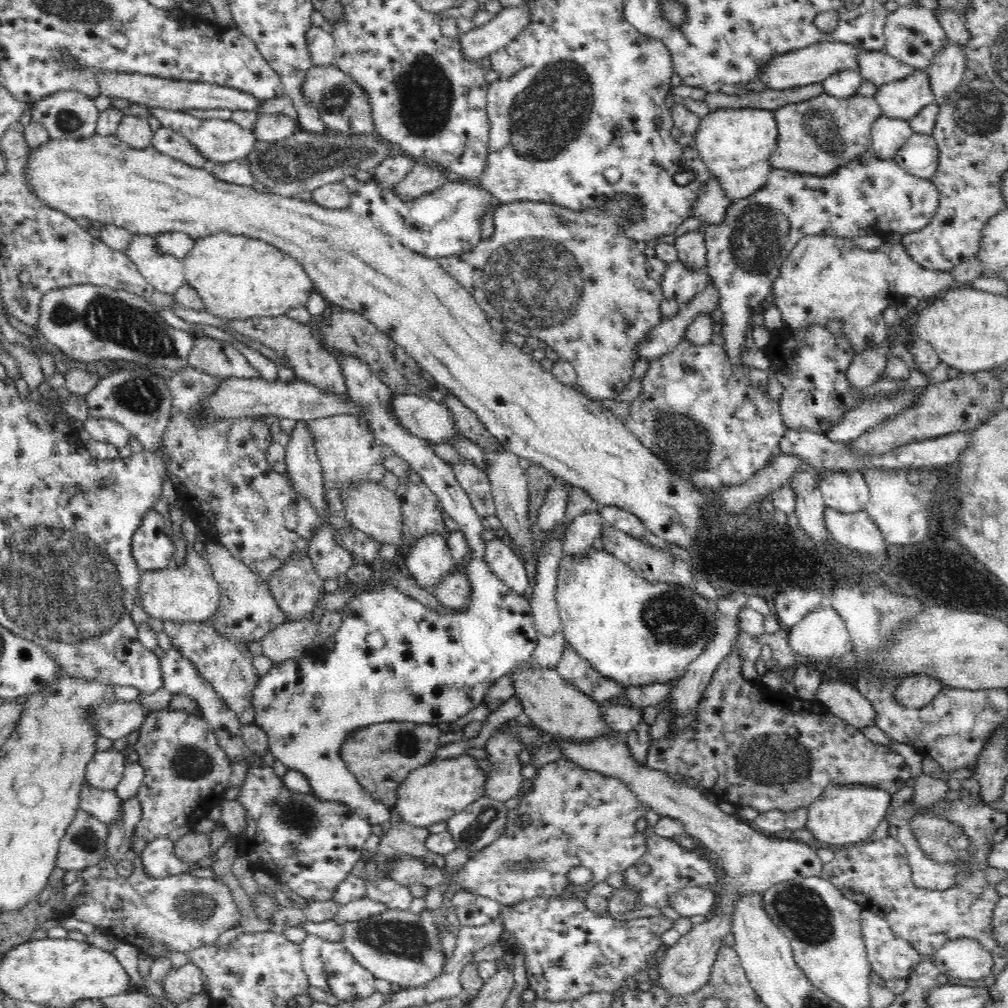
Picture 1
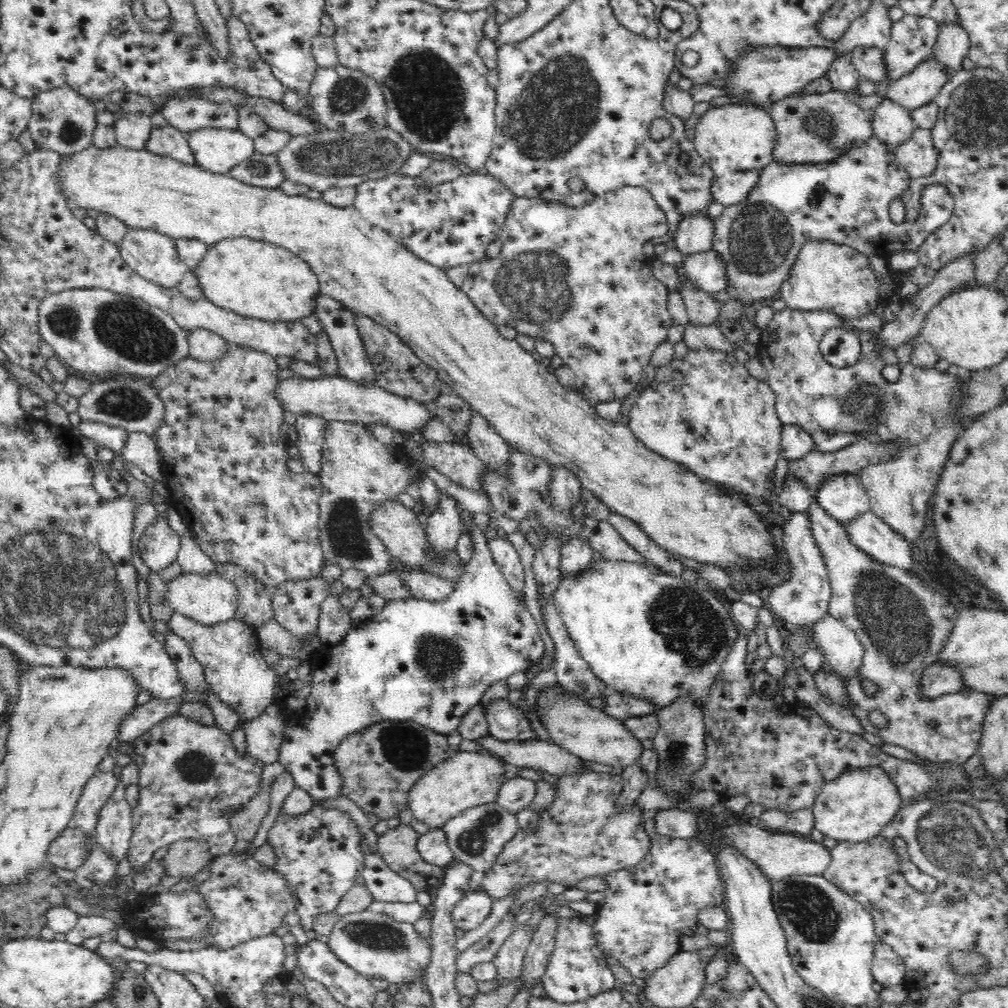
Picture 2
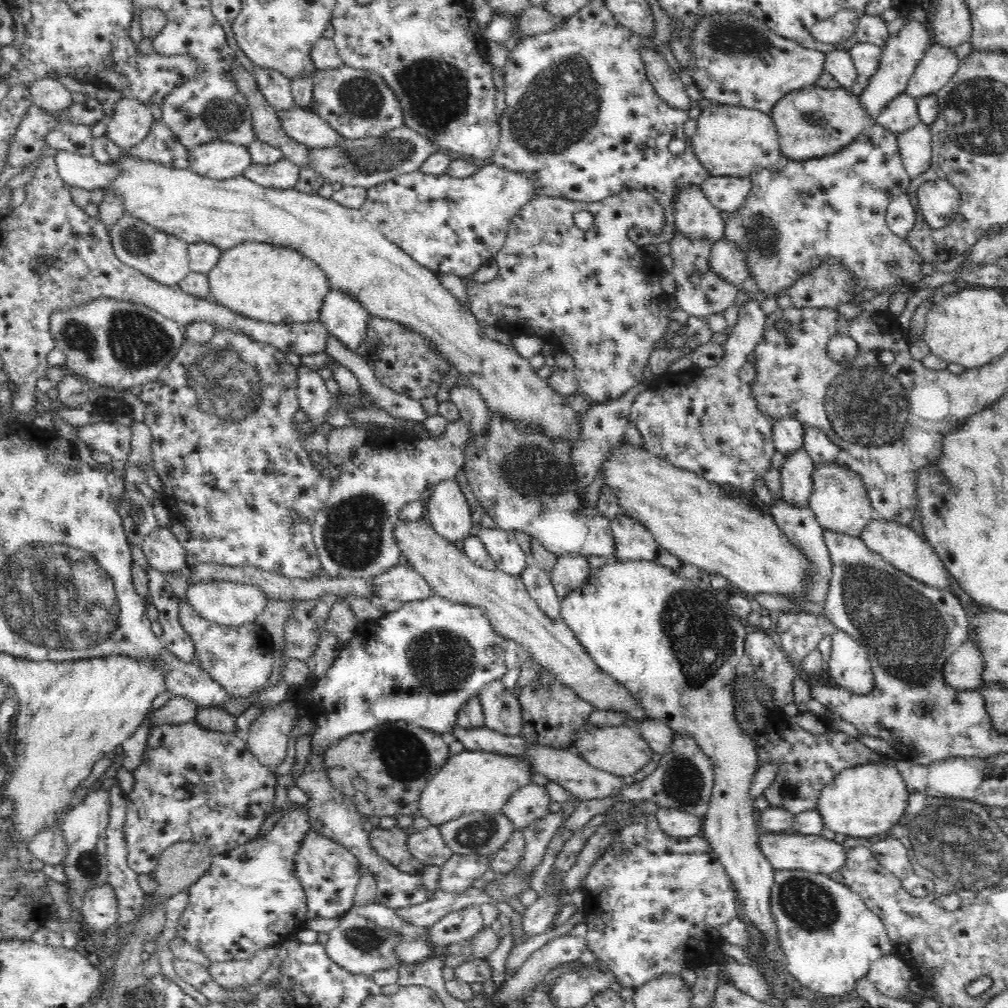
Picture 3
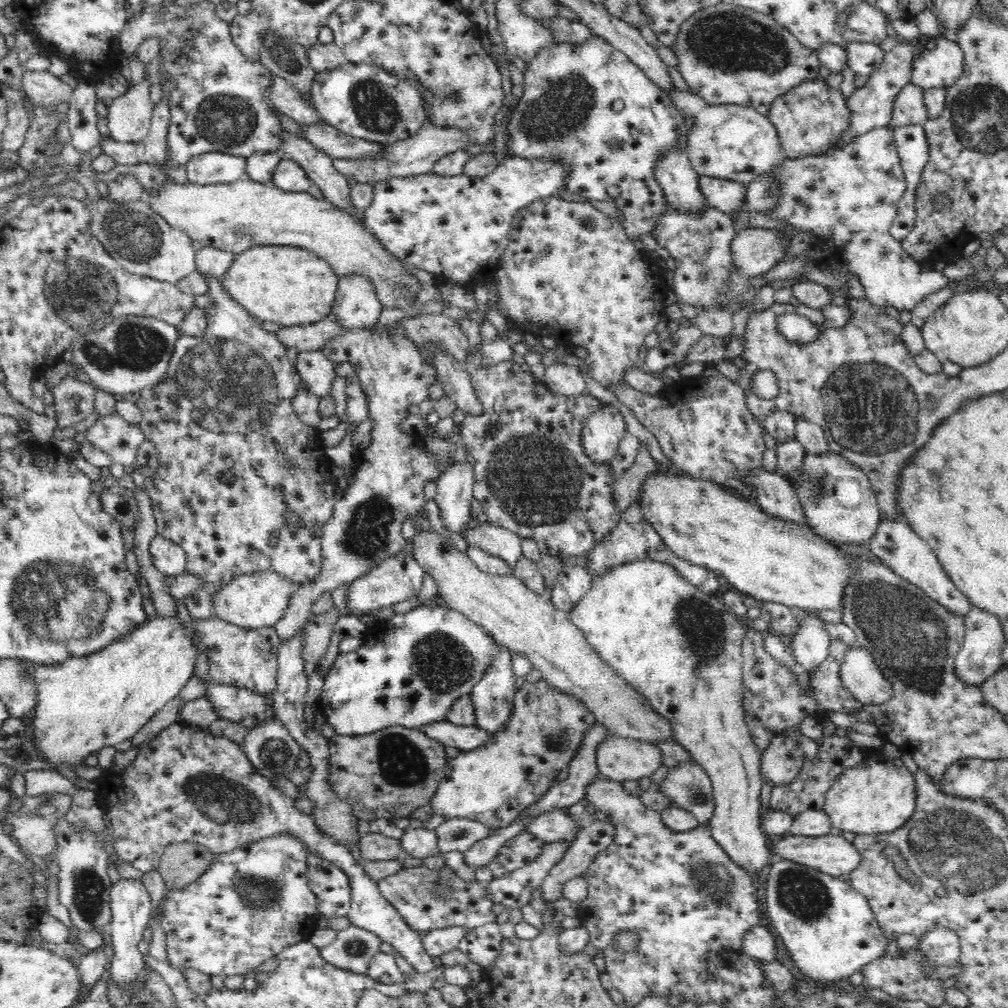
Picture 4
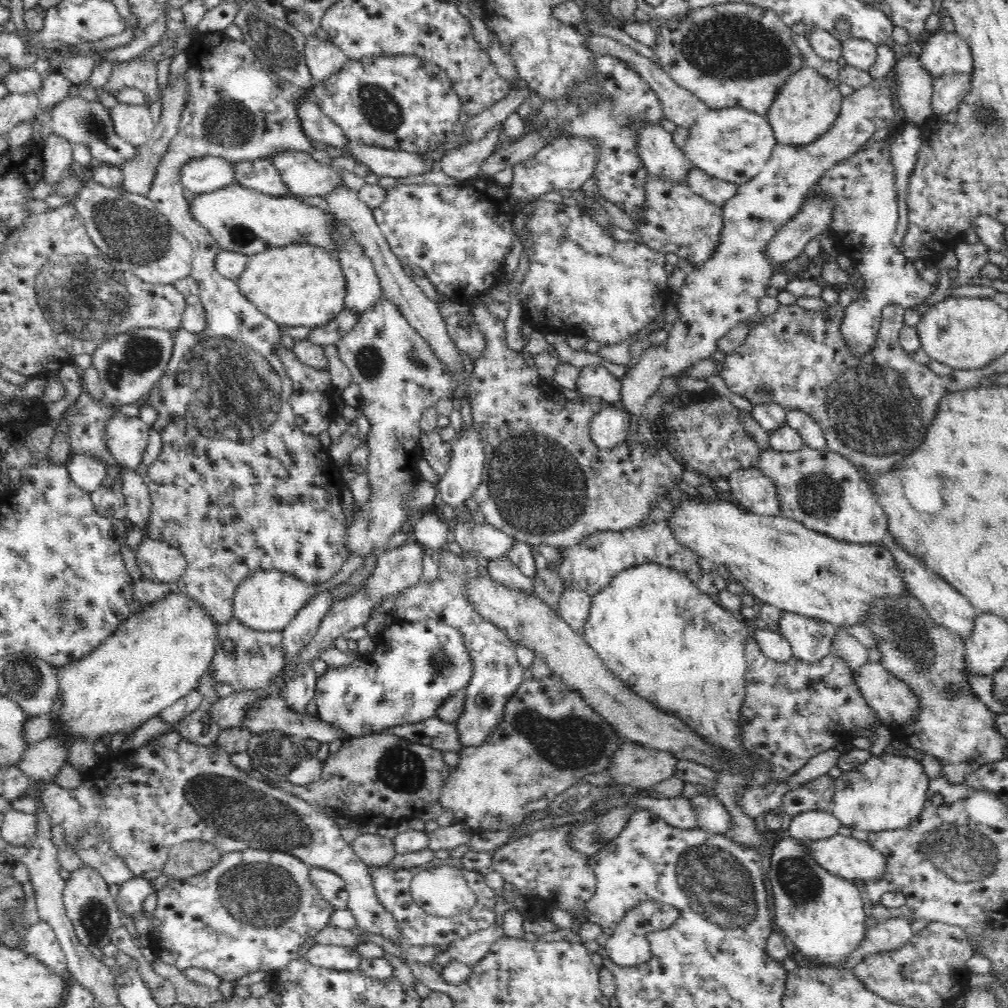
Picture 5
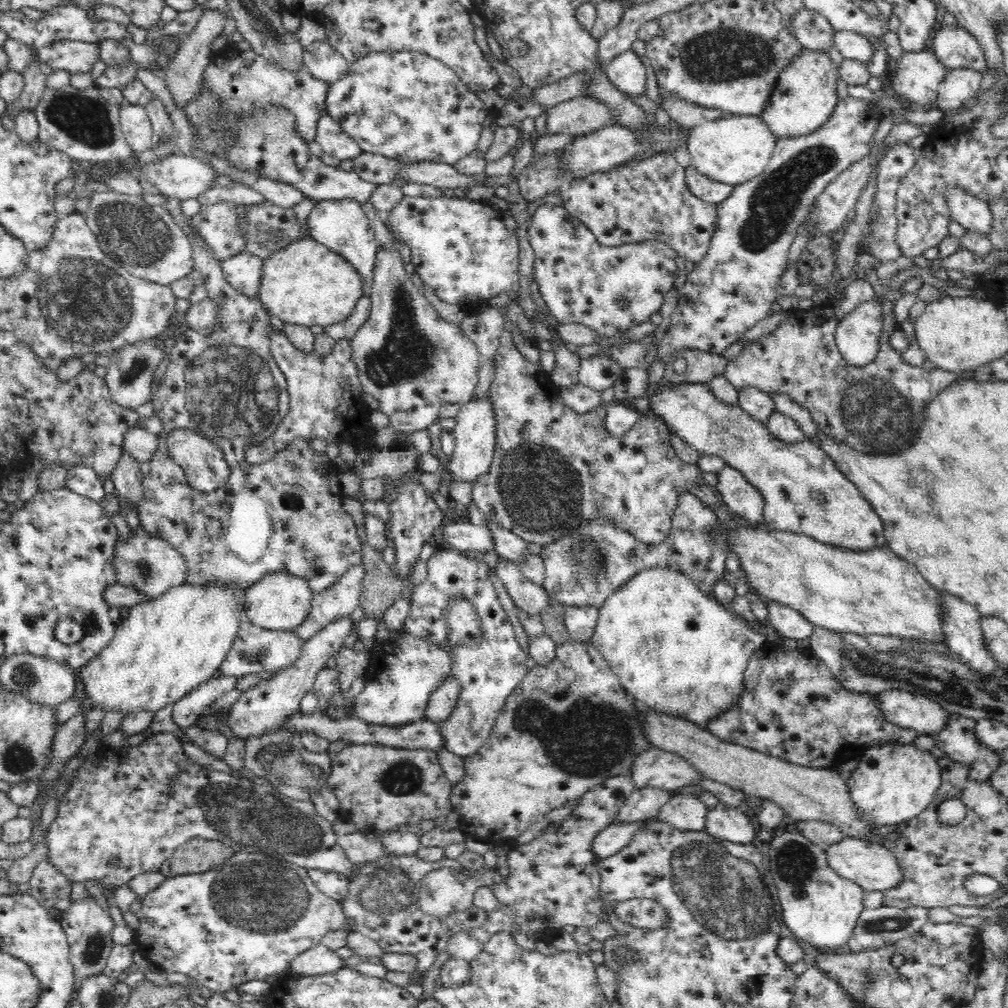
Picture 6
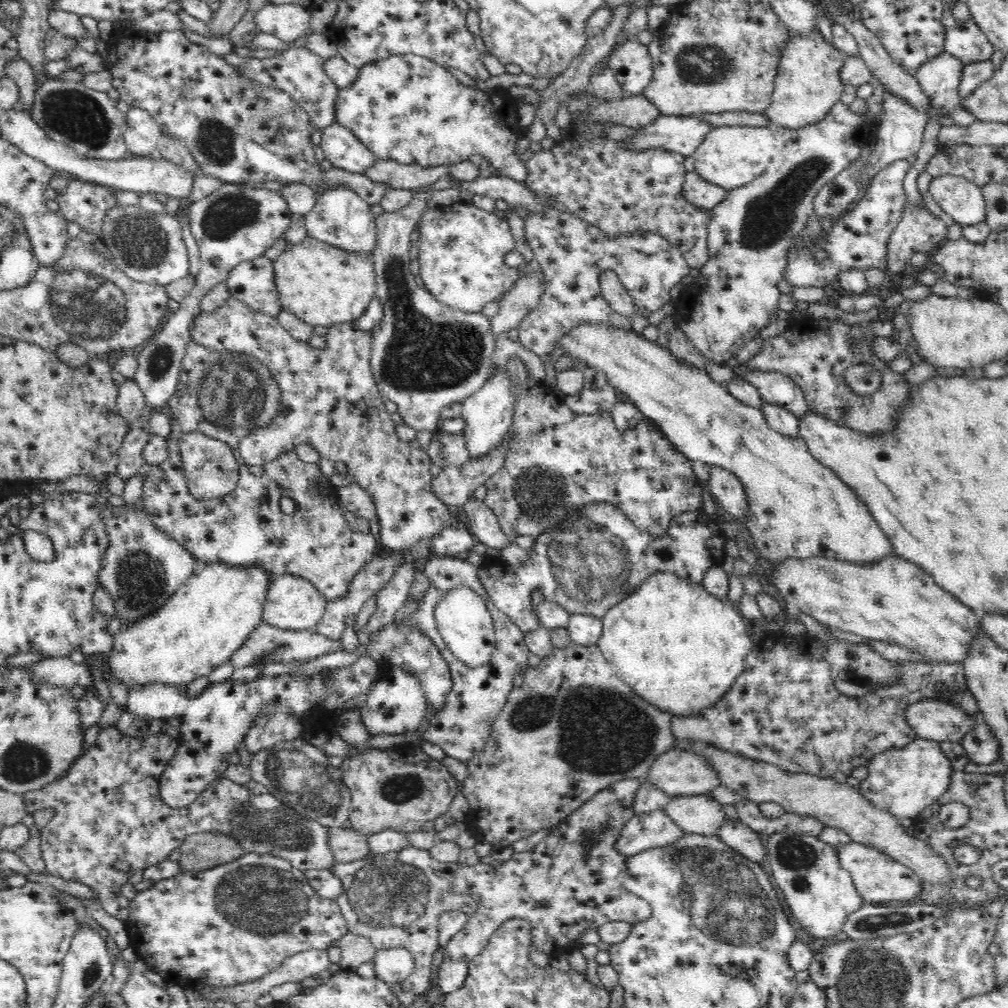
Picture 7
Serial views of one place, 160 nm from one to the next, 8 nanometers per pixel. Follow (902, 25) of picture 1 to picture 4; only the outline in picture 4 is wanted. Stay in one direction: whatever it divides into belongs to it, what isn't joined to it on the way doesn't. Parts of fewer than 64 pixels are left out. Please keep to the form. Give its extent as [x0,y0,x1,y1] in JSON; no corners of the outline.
[837,42,914,145]

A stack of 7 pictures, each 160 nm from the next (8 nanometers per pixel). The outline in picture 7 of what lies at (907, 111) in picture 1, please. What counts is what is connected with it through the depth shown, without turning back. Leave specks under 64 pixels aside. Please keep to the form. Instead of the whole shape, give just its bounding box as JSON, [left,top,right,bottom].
[944,19,994,65]

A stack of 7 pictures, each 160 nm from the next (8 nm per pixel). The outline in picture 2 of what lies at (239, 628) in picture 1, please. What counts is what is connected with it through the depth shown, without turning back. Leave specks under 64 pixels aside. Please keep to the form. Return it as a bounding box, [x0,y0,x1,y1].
[214,562,275,632]

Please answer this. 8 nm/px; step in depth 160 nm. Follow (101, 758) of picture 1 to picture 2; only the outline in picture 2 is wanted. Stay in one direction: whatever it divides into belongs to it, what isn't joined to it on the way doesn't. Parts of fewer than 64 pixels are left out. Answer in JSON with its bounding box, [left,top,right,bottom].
[72,771,119,838]

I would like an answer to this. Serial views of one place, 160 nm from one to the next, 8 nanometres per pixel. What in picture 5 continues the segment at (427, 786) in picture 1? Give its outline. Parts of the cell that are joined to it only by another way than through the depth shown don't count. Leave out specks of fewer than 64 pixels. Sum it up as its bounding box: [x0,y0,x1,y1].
[438,674,623,832]

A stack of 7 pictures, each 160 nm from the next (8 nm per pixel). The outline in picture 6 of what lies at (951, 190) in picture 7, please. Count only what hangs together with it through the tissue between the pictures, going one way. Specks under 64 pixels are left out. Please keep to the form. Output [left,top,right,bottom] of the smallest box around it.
[949,190,993,236]

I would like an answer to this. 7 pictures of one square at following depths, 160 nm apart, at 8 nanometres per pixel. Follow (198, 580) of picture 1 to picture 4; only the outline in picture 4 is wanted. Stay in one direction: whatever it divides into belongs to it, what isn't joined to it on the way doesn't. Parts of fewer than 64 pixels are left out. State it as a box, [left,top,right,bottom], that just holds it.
[211,571,298,628]

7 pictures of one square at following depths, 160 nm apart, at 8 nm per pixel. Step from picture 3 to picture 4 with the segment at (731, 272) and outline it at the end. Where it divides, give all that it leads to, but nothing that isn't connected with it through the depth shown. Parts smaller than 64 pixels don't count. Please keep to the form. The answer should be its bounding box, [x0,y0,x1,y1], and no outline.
[729,226,785,278]

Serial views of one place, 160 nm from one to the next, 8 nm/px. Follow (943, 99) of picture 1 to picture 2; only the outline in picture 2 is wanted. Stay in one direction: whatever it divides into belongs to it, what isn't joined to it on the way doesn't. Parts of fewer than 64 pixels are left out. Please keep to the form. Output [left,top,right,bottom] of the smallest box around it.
[932,25,970,80]

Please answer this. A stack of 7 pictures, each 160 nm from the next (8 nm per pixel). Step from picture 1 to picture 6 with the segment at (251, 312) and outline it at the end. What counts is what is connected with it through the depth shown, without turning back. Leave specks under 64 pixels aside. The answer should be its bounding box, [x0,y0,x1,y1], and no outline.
[257,236,362,327]

